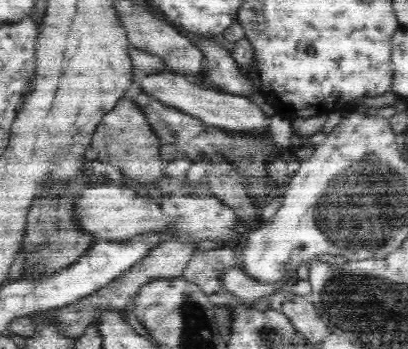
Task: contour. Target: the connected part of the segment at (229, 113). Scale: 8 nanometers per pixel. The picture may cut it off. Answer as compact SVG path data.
M165 70L157 74L144 74L138 71L135 74L142 90L159 100L166 106L181 110L194 118L199 118L206 126L219 127L228 131L255 131L265 133L268 128L268 117L265 112L249 98L224 93L222 90L205 90L185 80L183 74Z

